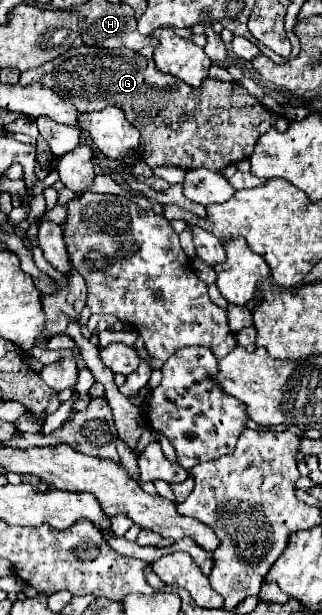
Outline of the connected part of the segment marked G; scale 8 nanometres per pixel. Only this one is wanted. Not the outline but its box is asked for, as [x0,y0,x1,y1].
[19,45,289,173]

